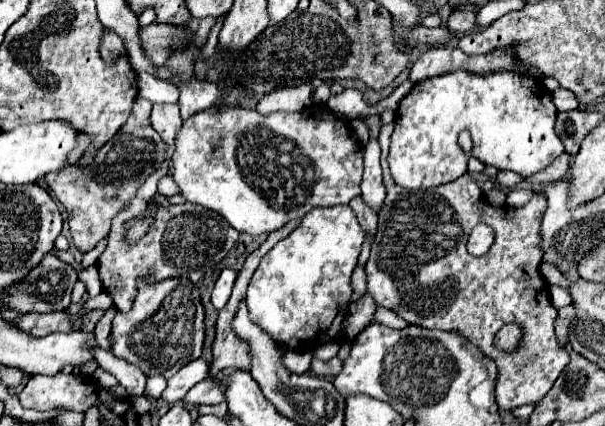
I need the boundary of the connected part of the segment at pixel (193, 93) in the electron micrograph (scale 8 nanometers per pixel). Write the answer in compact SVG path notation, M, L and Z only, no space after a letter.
M193 78L191 82L183 82L181 88L185 88L181 90L181 96L179 96L179 108L181 108L183 120L213 106L219 100L219 96L223 96L223 92L217 90L217 86L213 86L207 80L201 82L197 78Z

